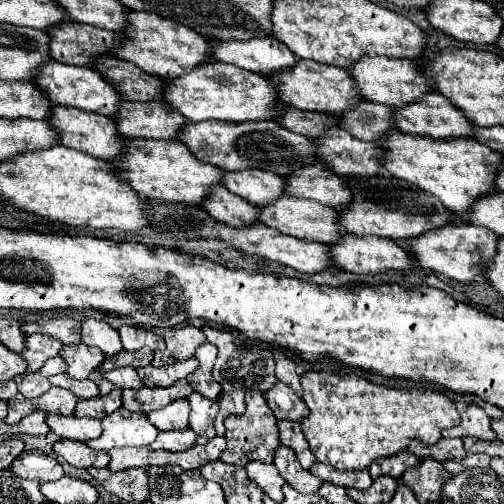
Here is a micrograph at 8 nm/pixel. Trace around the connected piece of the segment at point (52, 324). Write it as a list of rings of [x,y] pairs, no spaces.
[[[55,318],[55,320],[35,320],[35,322],[25,322],[21,326],[23,336],[41,332],[49,334],[61,344],[79,344],[81,342],[81,324],[71,318]]]

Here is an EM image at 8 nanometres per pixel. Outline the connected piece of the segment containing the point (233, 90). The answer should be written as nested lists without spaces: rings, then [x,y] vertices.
[[[205,62],[191,70],[191,74],[183,74],[183,78],[165,78],[163,80],[163,94],[161,100],[171,106],[175,112],[185,116],[189,122],[201,122],[201,120],[225,120],[225,122],[245,122],[245,120],[271,120],[275,116],[275,104],[277,104],[277,92],[271,86],[271,82],[255,72],[237,68],[233,64],[223,62]]]

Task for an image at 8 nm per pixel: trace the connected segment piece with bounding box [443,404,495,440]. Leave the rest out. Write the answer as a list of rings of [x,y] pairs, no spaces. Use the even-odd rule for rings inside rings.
[[[469,404],[463,412],[461,412],[461,422],[455,428],[447,428],[443,430],[445,438],[463,438],[463,436],[477,436],[481,440],[495,440],[495,432],[491,430],[491,420],[485,414],[483,408],[479,408],[477,404]]]

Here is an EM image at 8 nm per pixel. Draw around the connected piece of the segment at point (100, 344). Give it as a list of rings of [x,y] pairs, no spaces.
[[[87,318],[83,322],[83,344],[103,350],[105,356],[113,356],[123,350],[117,330],[111,328],[107,322],[93,318]]]

